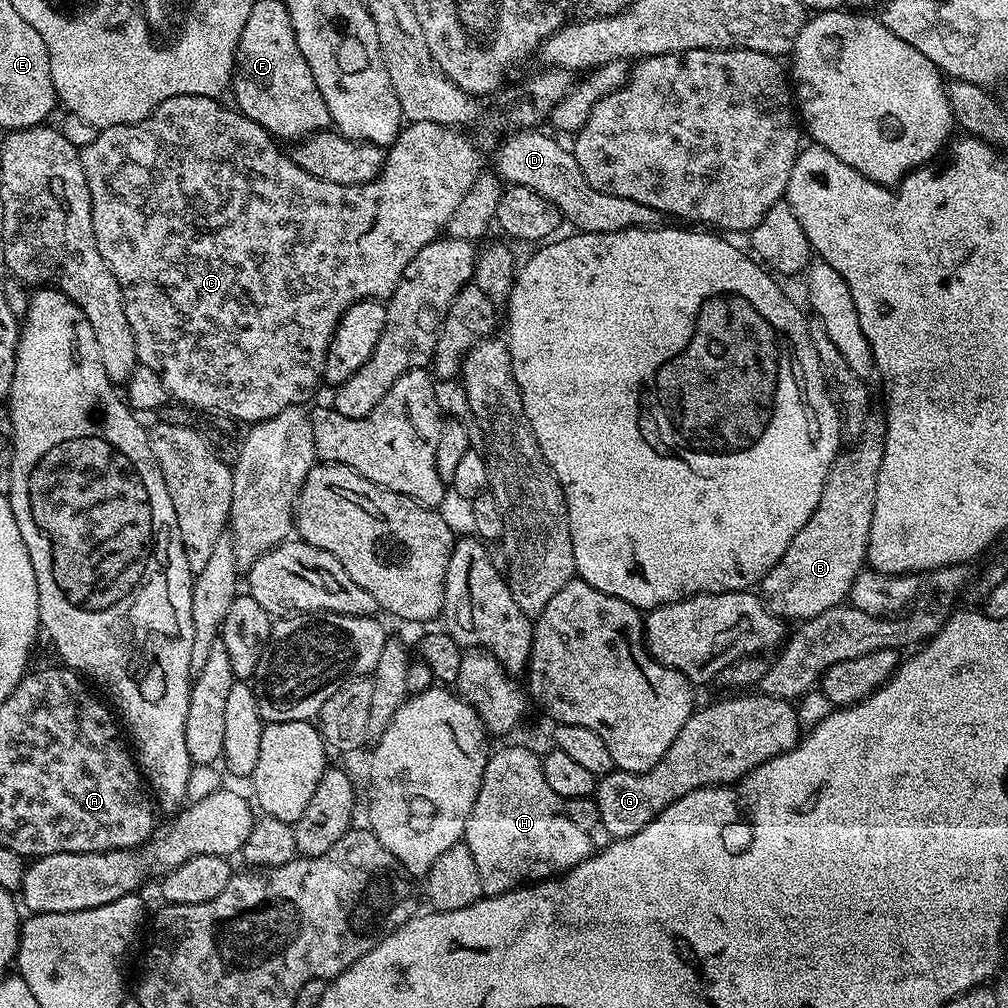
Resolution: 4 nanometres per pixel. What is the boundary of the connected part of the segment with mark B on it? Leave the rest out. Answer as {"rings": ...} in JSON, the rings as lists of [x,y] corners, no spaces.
{"rings":[[[875,414],[869,415],[860,435],[855,437],[856,445],[837,452],[812,517],[794,534],[786,554],[760,581],[758,588],[765,609],[781,621],[803,622],[849,599],[851,586],[866,564],[885,427],[881,417],[879,420]]]}

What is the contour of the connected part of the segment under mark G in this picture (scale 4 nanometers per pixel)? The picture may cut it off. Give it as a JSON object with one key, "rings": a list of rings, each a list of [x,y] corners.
{"rings":[[[736,694],[733,700],[722,700],[712,704],[709,708],[693,711],[692,717],[678,730],[678,738],[666,750],[666,754],[656,763],[649,772],[621,772],[612,771],[608,776],[599,777],[594,799],[600,815],[600,828],[609,832],[612,840],[625,840],[631,836],[640,835],[648,823],[662,810],[666,810],[678,798],[688,796],[699,788],[708,788],[708,780],[716,780],[720,776],[720,740],[724,744],[752,744],[756,748],[756,756],[765,756],[773,760],[783,752],[795,748],[802,739],[802,725],[797,716],[797,709],[789,701],[779,700],[777,696],[763,694]]]}

